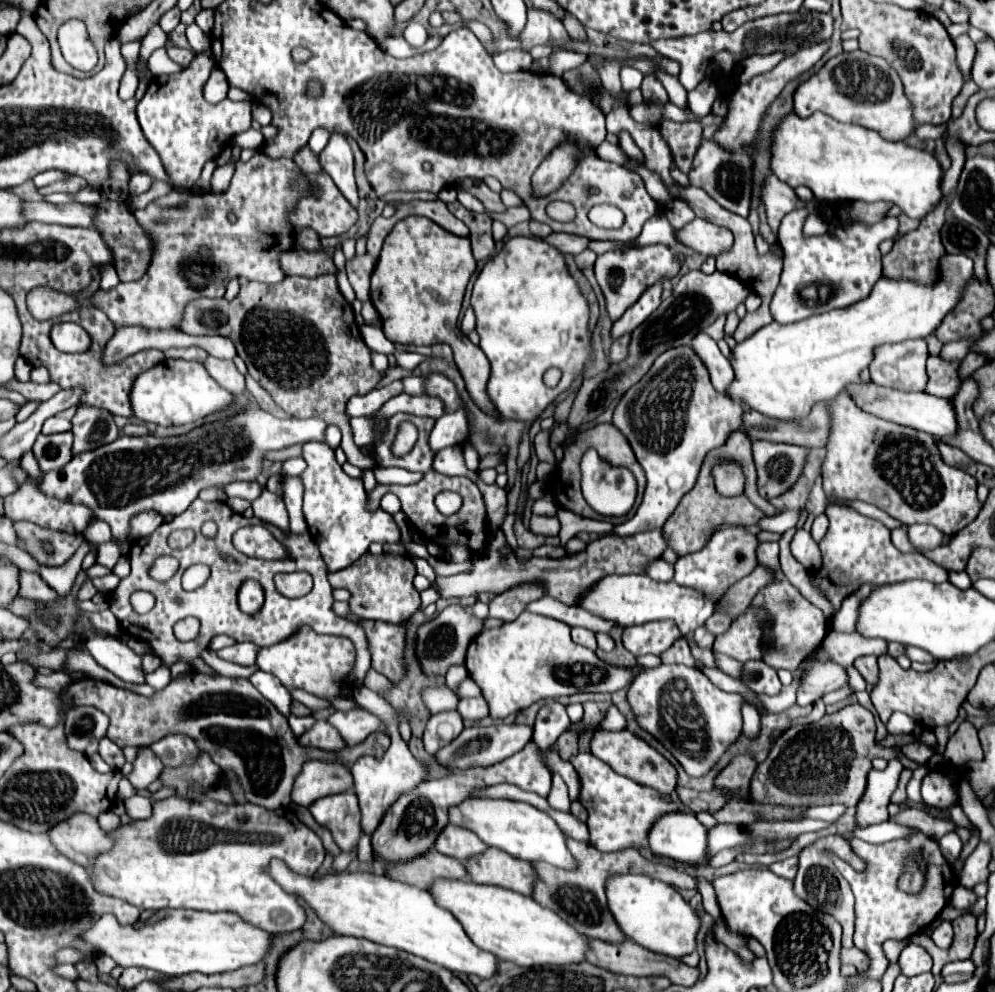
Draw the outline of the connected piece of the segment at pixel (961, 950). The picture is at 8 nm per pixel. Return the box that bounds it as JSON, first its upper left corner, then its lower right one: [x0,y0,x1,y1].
[910,912,978,974]

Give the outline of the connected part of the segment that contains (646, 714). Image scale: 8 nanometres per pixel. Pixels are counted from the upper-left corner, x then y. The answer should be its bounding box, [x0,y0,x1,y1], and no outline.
[626,664,746,778]

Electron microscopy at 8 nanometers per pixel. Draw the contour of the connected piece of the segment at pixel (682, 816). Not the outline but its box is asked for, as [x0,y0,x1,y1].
[648,812,708,864]

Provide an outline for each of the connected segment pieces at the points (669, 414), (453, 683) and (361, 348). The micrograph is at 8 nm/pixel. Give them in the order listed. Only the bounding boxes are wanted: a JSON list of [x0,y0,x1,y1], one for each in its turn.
[[612,346,742,536],[446,664,468,690],[180,274,382,468]]

